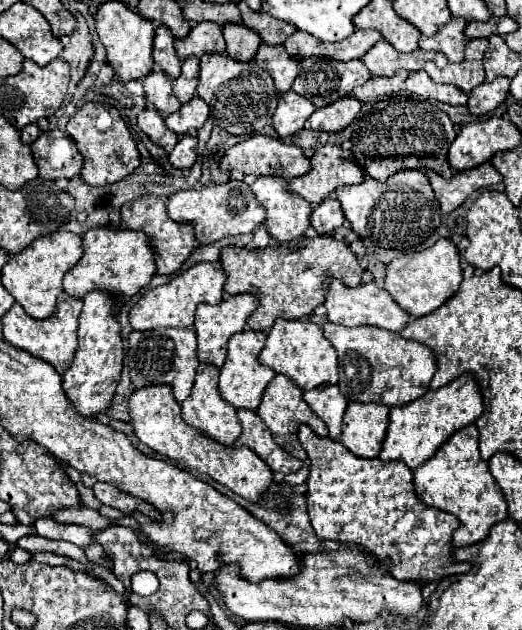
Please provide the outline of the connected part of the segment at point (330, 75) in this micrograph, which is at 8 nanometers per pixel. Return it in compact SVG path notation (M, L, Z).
M305 57L301 61L301 73L293 81L293 91L311 99L315 107L325 107L337 101L337 97L351 95L351 91L359 85L363 85L371 77L369 69L365 69L365 63L361 59L355 61L335 61L329 57Z

